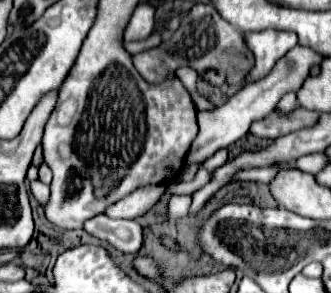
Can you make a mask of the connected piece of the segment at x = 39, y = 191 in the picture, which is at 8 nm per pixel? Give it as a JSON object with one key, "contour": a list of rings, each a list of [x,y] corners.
{"contour":[[[34,179],[34,181],[30,181],[30,187],[32,187],[32,193],[38,199],[38,203],[44,205],[48,201],[48,195],[50,195],[48,185],[44,185],[40,179]]]}

